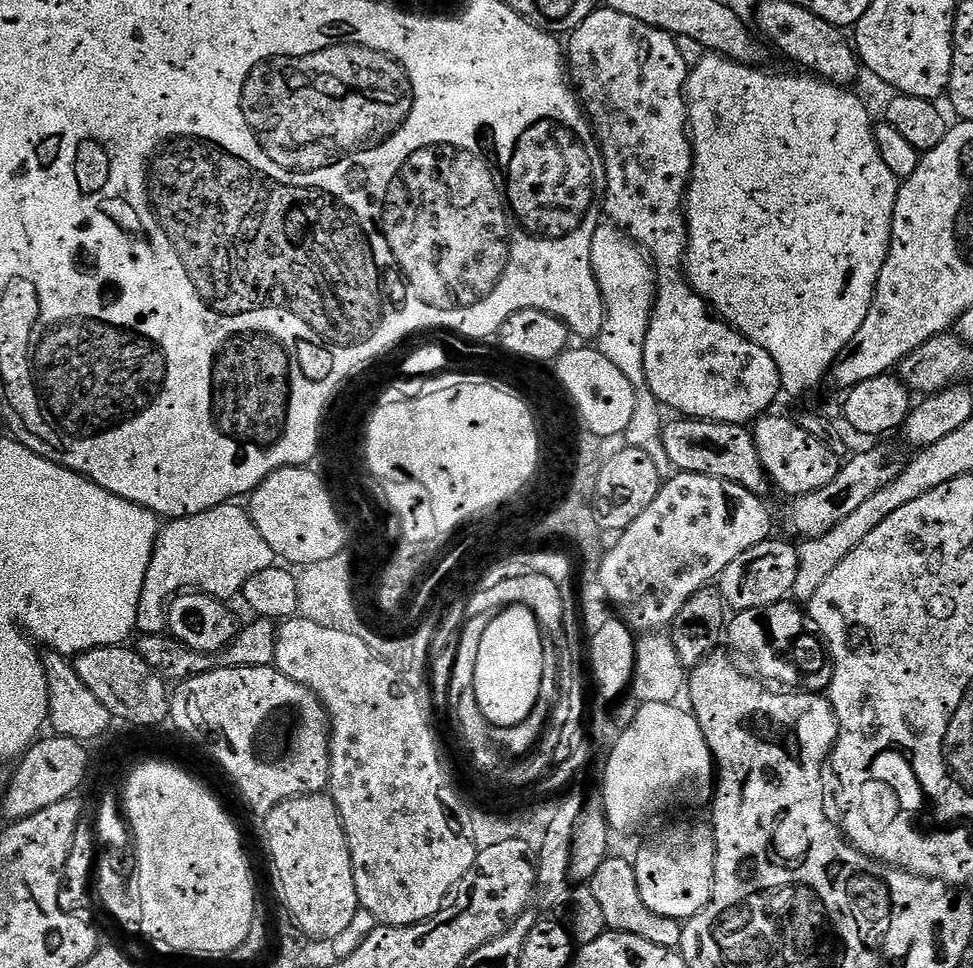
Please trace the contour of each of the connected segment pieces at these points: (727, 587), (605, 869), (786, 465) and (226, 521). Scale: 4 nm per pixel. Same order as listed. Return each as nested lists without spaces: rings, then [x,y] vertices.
[[[776,539],[764,540],[758,546],[746,550],[746,554],[734,558],[730,566],[726,566],[718,581],[718,591],[729,609],[741,612],[754,606],[770,606],[791,593],[794,578],[798,578],[800,553],[795,543],[787,539],[784,539],[785,541]]]
[[[615,854],[609,855],[600,863],[598,870],[594,870],[590,887],[611,931],[646,938],[646,942],[654,942],[654,946],[679,949],[684,924],[674,918],[654,914],[654,910],[650,910],[650,906],[646,906],[646,902],[642,902],[642,894],[638,890],[636,865],[631,859],[623,860],[622,857],[615,856]]]
[[[765,414],[754,424],[757,452],[772,484],[795,498],[826,486],[826,482],[834,482],[842,460],[827,445],[808,433],[800,422],[794,419],[784,420],[780,424],[779,418],[772,415]]]
[[[229,502],[216,508],[206,510],[202,514],[183,516],[180,520],[168,520],[160,529],[160,537],[156,539],[156,549],[152,555],[150,566],[146,570],[146,582],[142,586],[142,598],[138,602],[137,629],[144,634],[160,634],[168,627],[168,605],[177,594],[185,590],[195,590],[217,600],[231,601],[231,596],[239,597],[244,591],[246,582],[254,578],[262,570],[273,567],[278,557],[274,550],[258,534],[251,515],[239,508],[239,503]]]

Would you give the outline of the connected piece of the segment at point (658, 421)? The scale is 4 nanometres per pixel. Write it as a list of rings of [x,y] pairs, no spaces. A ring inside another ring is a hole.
[[[604,222],[596,228],[591,243],[591,268],[603,294],[605,308],[603,330],[596,340],[597,351],[626,375],[635,390],[634,414],[622,438],[627,447],[642,450],[653,459],[662,480],[671,479],[676,469],[664,448],[664,412],[645,376],[645,340],[656,301],[655,275],[649,257],[623,229],[611,222]]]

